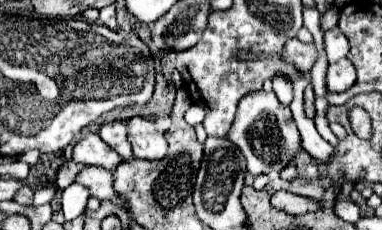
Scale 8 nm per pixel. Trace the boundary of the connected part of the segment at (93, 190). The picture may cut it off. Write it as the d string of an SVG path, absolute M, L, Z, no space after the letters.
M86 166L82 170L82 174L76 176L76 182L84 184L90 188L90 194L98 200L110 200L112 204L128 210L128 204L120 198L120 194L116 194L114 186L112 186L112 172L100 166Z

